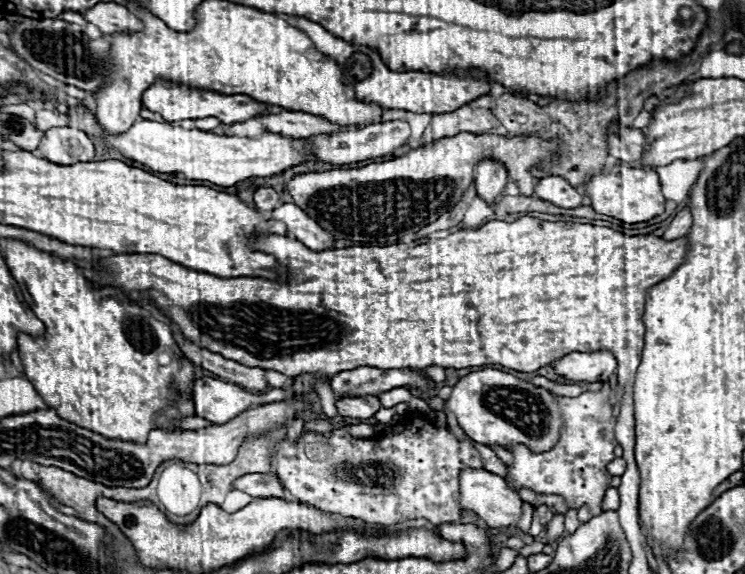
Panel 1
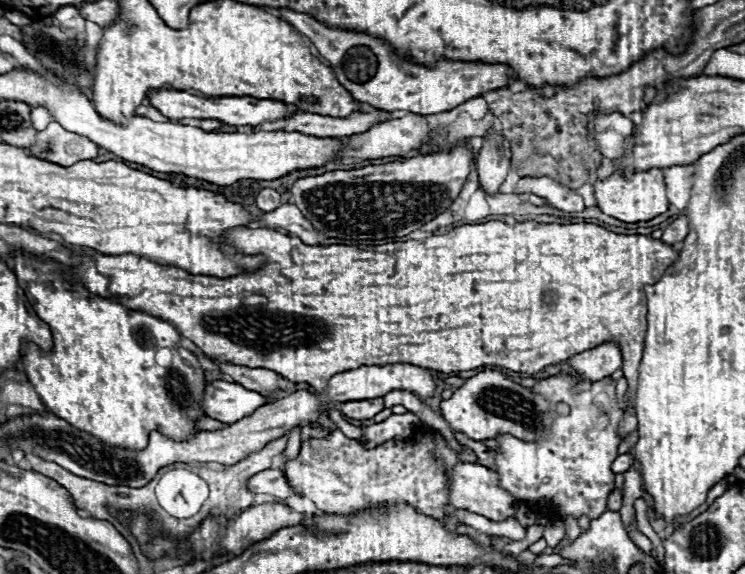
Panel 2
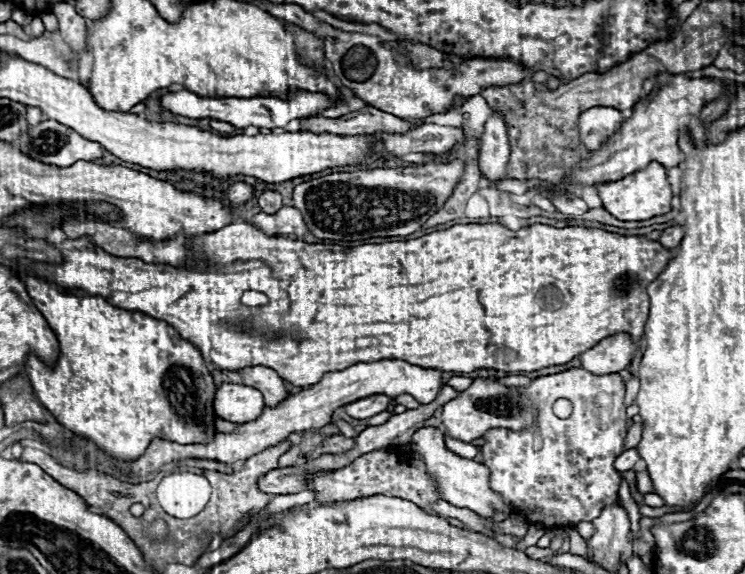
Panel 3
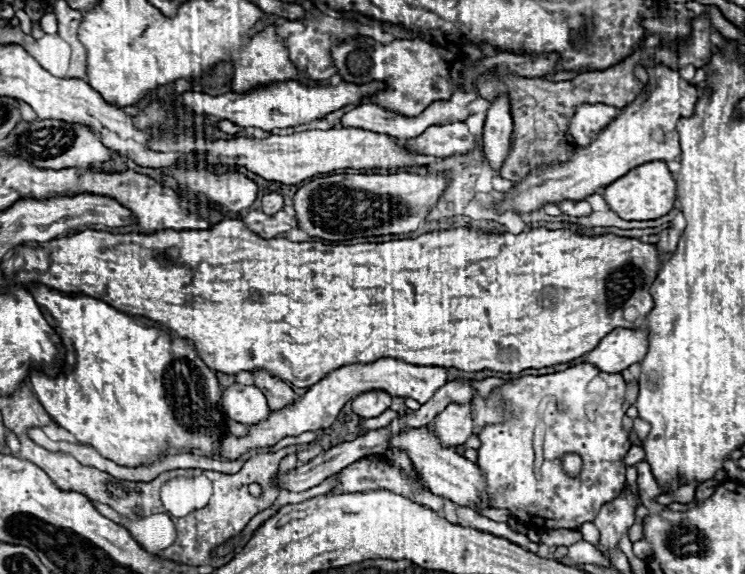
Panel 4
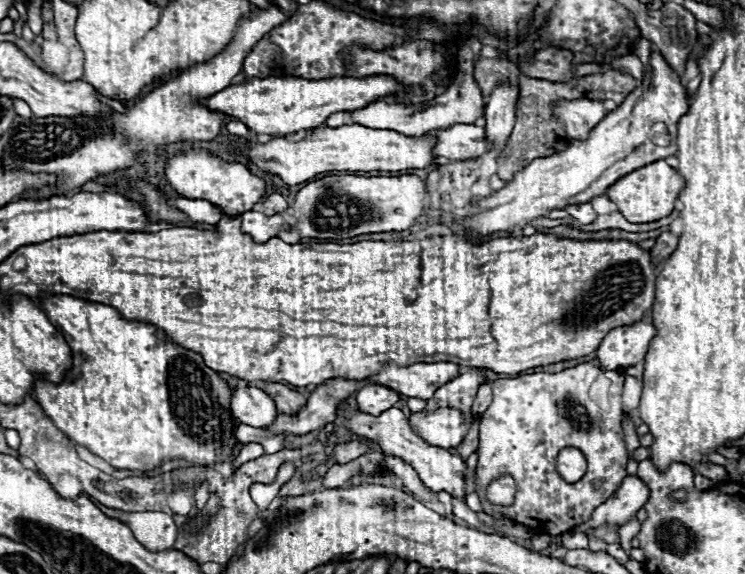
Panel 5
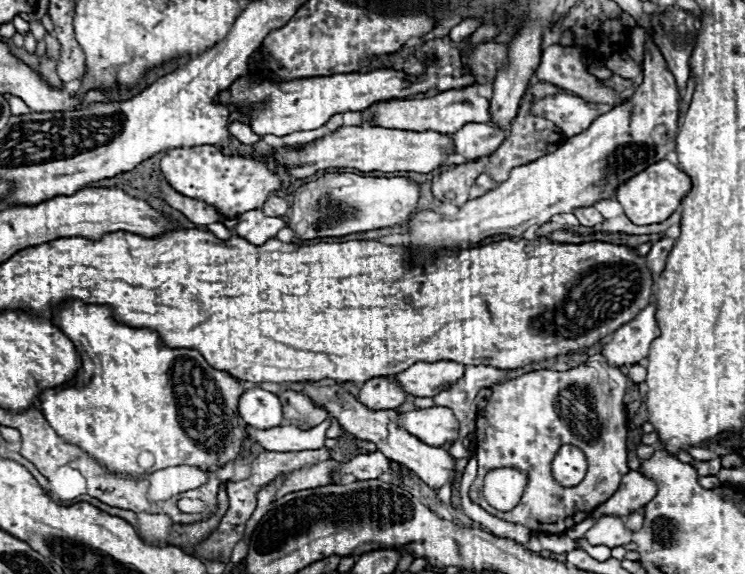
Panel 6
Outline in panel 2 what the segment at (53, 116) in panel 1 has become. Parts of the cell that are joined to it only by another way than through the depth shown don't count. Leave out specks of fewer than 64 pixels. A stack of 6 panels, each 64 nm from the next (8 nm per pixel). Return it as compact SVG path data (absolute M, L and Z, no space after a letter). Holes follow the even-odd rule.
M38 106L38 108L32 108L30 118L32 118L32 126L34 126L36 130L42 130L42 128L46 128L48 122L52 122L50 112L48 112L48 110L42 110L40 106Z

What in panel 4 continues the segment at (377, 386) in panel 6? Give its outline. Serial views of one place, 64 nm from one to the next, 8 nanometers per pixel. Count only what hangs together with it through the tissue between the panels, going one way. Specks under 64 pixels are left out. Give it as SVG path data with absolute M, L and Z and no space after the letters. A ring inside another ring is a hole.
M368 390L368 392L358 394L358 398L354 398L352 410L360 418L374 418L382 414L384 410L388 410L390 404L392 404L392 396L386 394L384 390Z

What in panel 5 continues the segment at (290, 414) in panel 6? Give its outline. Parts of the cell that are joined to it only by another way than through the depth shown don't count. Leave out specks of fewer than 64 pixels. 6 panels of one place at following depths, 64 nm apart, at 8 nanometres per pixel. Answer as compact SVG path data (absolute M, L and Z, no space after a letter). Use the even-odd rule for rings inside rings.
M266 382L266 392L274 398L280 414L298 414L306 406L306 398L300 392L294 392L280 382Z

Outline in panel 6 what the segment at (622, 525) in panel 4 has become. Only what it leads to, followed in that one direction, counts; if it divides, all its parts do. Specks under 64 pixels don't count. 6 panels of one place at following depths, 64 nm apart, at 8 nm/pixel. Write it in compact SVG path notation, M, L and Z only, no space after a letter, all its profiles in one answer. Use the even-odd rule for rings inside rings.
M632 470L622 478L622 484L612 498L608 498L600 508L596 508L594 514L588 520L584 520L584 522L576 524L574 528L566 530L566 534L570 538L580 538L602 514L626 516L634 510L640 510L642 506L646 506L646 502L650 502L650 498L656 496L656 492L658 492L658 486L652 478L648 478L640 470Z

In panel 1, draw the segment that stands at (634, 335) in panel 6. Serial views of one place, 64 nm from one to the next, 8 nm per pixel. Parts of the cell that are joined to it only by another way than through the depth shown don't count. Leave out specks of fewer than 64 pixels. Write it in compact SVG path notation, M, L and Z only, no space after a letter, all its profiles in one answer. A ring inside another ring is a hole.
M610 350L598 352L572 352L552 362L556 372L572 382L604 382L616 372L616 358Z

